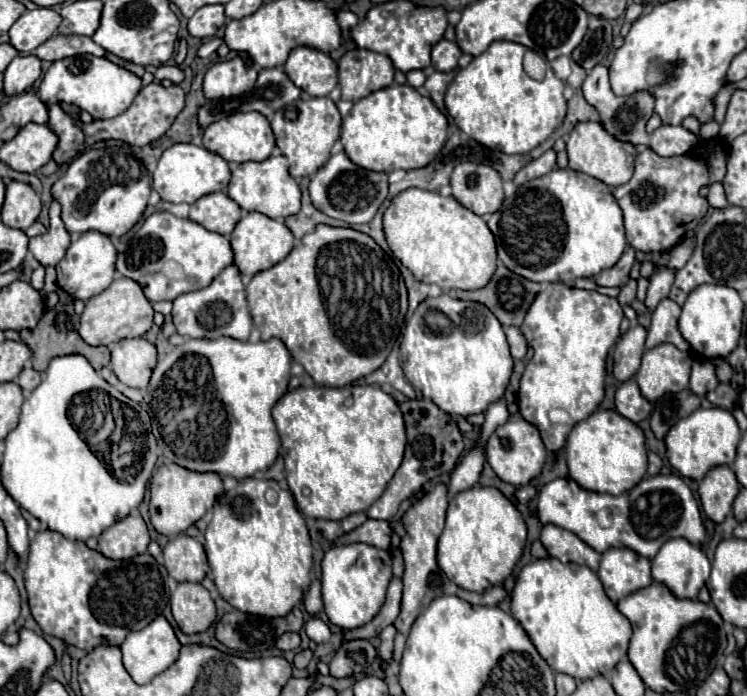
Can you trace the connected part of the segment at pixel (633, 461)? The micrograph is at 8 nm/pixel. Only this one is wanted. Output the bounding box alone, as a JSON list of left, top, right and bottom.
[566,410,646,496]

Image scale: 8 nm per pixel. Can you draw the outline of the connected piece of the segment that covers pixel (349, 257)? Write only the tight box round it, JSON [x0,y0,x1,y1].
[246,224,408,388]

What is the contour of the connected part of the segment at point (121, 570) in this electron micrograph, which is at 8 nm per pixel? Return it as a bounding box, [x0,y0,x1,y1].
[24,530,168,650]

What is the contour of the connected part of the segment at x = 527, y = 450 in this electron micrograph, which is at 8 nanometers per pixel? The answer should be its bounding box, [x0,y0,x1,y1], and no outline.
[486,418,548,486]

